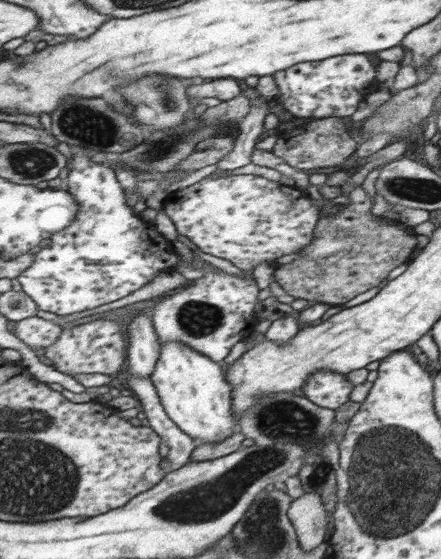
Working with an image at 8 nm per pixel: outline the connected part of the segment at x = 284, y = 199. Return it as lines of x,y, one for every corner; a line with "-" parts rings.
259,175
206,177
181,191
167,194
164,211
179,235
190,239
203,253
231,261
251,272
254,267
298,253
311,243
321,215
305,191
268,181

